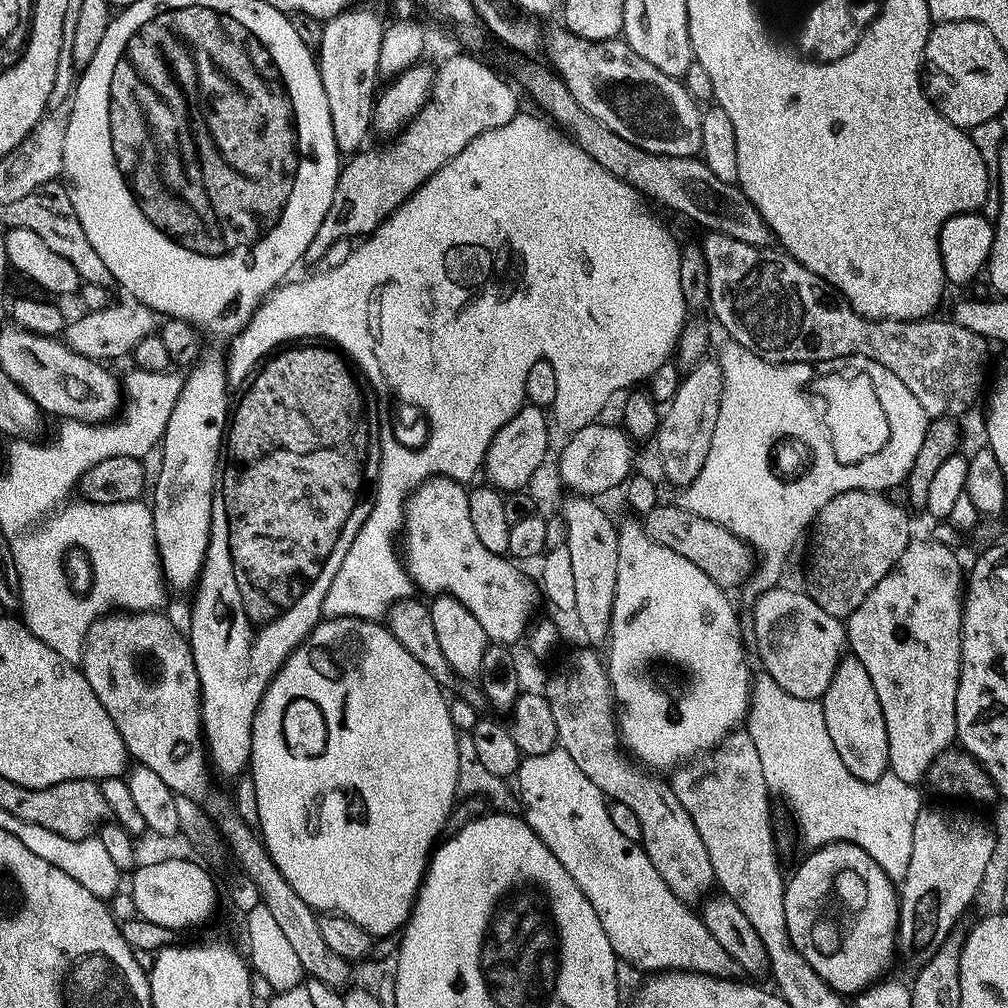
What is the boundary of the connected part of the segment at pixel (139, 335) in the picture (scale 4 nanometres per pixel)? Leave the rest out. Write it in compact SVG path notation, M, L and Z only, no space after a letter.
M124 298L121 304L110 302L104 309L85 311L77 320L69 319L62 332L62 339L72 351L97 362L109 362L119 356L127 357L142 342L142 338L153 335L158 328L158 316L141 300Z

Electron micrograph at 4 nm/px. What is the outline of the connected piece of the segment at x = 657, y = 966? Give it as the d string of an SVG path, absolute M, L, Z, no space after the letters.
M554 746L538 755L524 756L517 768L514 782L518 784L518 792L526 812L524 819L586 894L617 959L646 970L645 972L677 970L698 972L720 979L731 979L737 973L738 965L716 942L700 916L694 910L692 912L689 909L691 907L670 890L665 879L654 869L654 864L650 862L643 847L634 840L633 843L614 825L606 806L608 800L605 794L580 770L561 746Z

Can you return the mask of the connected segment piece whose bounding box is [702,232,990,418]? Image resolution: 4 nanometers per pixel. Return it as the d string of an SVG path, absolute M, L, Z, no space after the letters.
M708 232L705 237L702 247L710 270L711 315L714 320L716 315L715 323L720 323L735 343L751 348L763 360L815 366L833 353L861 357L893 372L918 398L930 418L959 417L959 412L966 411L979 398L988 372L990 344L955 319L867 320L840 302L836 308L836 344L832 340L816 340L824 328L823 318L816 316L824 308L824 296L820 293L822 281L814 273L772 246L759 248L721 232Z

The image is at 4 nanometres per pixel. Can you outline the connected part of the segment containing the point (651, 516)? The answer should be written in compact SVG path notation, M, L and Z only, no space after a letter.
M658 503L656 508L643 513L642 523L644 533L651 540L674 550L674 554L682 554L682 558L694 562L694 566L698 566L698 570L702 570L710 579L721 585L729 586L728 584L742 579L744 575L747 577L753 571L752 555L754 552L749 545L736 539L712 520L693 516L690 510L686 510L679 503Z

